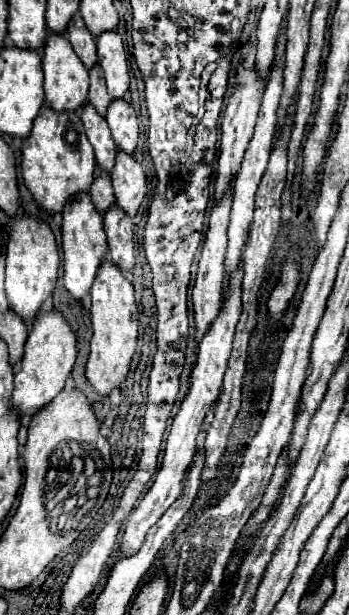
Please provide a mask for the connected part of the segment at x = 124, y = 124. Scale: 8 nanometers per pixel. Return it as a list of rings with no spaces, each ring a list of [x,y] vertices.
[[[123,99],[111,101],[105,119],[109,123],[115,145],[123,153],[133,155],[135,147],[137,147],[137,137],[139,137],[139,125],[137,125],[137,115],[135,115],[133,107],[129,103],[125,103]]]

